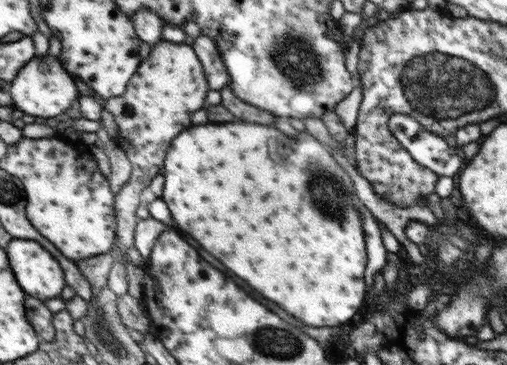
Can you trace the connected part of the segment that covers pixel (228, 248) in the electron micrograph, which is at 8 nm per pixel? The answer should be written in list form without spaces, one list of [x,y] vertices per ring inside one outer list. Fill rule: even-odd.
[[[226,122],[226,124],[202,124],[202,126],[190,126],[184,130],[176,140],[170,144],[170,150],[164,159],[163,175],[165,176],[164,190],[161,199],[166,202],[171,214],[173,225],[166,225],[155,218],[139,219],[134,230],[134,247],[140,251],[140,256],[145,263],[149,261],[150,252],[158,237],[169,228],[184,230],[194,240],[200,242],[200,246],[210,252],[214,258],[232,270],[238,278],[246,280],[250,286],[254,286],[260,294],[264,294],[268,300],[282,306],[292,316],[300,318],[302,322],[322,328],[322,326],[350,326],[352,316],[365,304],[367,291],[364,283],[364,269],[367,262],[367,248],[364,238],[363,222],[360,215],[353,207],[352,197],[355,195],[353,180],[333,157],[330,149],[324,146],[319,139],[314,138],[308,131],[298,132],[296,138],[288,138],[286,134],[278,132],[272,126],[260,126],[252,122]]]

